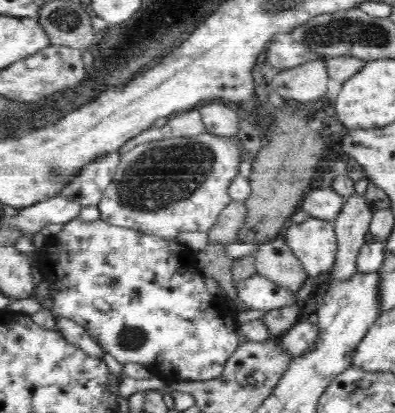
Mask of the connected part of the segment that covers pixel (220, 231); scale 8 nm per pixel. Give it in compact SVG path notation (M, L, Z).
M232 201L220 213L215 225L208 231L209 244L231 244L237 241L237 233L243 227L247 215L244 201Z

